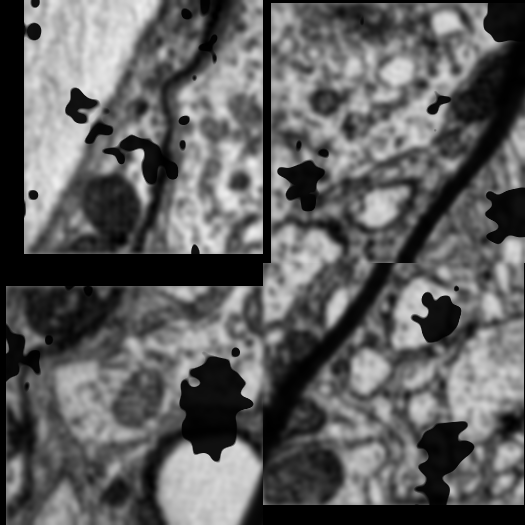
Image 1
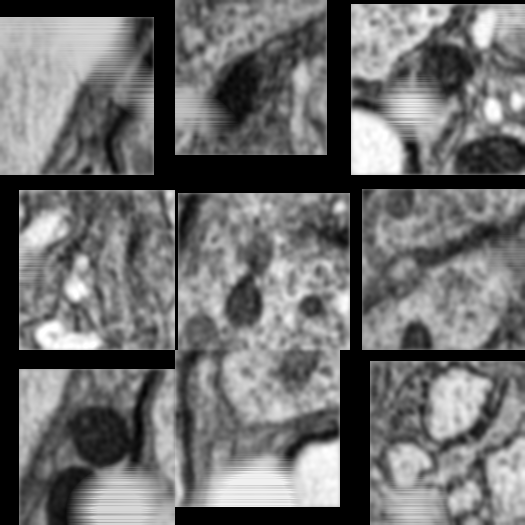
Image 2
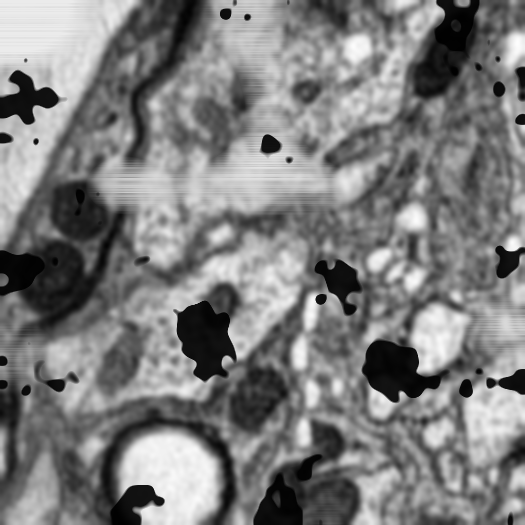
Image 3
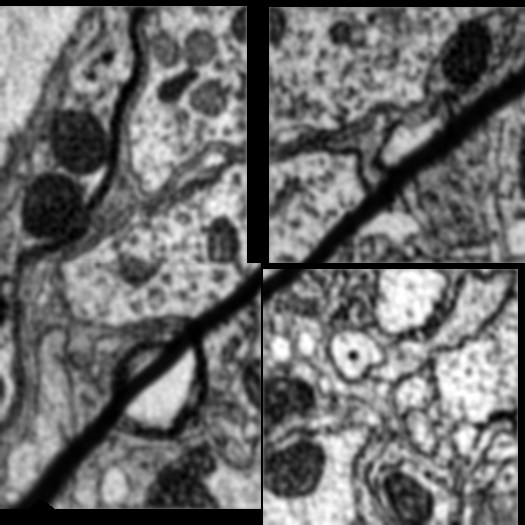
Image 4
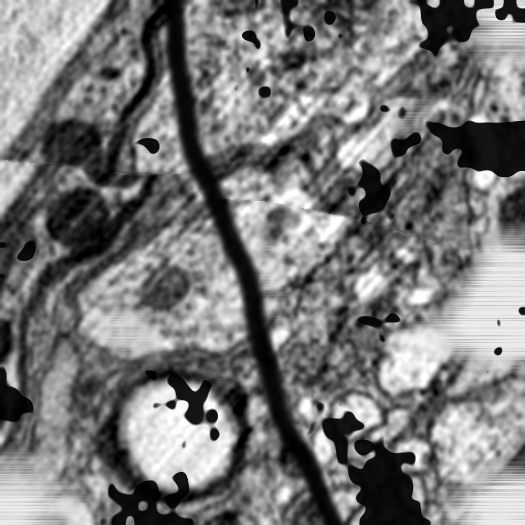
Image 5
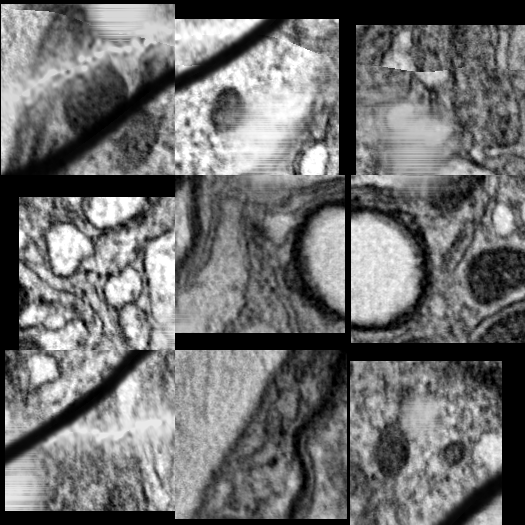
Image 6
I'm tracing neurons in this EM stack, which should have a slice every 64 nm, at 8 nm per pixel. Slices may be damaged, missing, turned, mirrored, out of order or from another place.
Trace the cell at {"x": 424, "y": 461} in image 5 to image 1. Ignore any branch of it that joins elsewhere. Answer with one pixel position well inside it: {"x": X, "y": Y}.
{"x": 423, "y": 407}

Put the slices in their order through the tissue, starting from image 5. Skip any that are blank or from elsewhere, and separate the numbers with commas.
5, 4, 2, 6, 3, 1

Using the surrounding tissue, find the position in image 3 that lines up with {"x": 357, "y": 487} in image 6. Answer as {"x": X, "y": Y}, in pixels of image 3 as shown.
{"x": 209, "y": 117}

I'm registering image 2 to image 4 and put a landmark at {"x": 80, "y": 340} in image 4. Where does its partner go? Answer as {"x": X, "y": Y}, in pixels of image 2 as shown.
{"x": 247, "y": 441}

